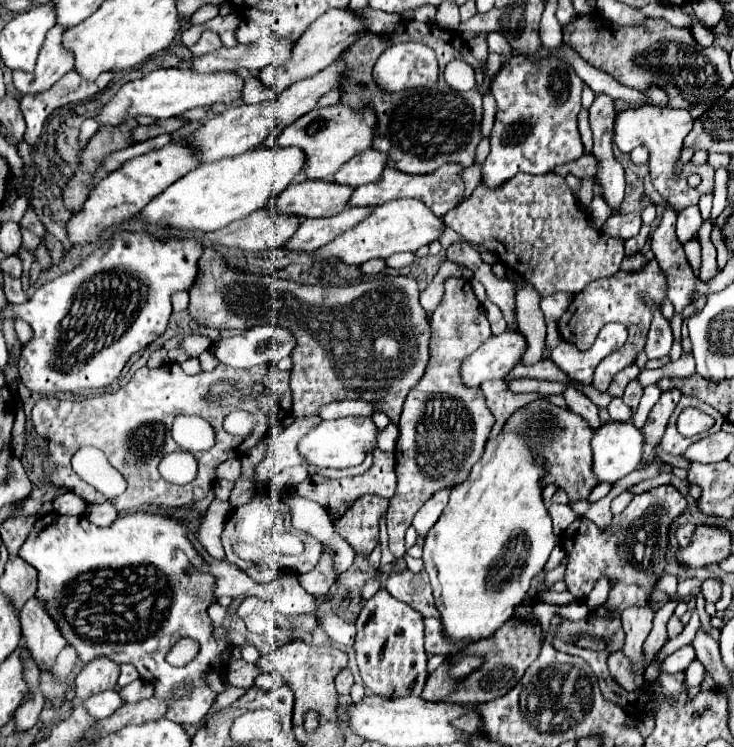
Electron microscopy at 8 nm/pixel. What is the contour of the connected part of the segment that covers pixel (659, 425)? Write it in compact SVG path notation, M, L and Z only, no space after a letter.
M669 389L665 393L661 393L661 399L657 401L657 405L651 409L645 425L641 427L641 435L643 435L643 459L639 463L637 469L641 469L647 461L647 457L653 453L655 445L663 439L663 433L665 433L665 427L667 427L667 421L671 417L671 413L675 411L677 403L681 399L681 393L679 389Z

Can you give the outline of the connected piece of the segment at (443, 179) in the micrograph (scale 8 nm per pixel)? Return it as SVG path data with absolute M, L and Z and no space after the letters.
M457 163L443 165L437 171L427 173L427 175L409 175L409 173L403 173L403 171L397 171L397 169L385 169L383 181L379 185L357 187L349 205L383 205L383 203L393 201L393 199L413 197L413 199L425 201L431 207L431 211L435 211L435 215L443 217L447 211L451 211L463 199L463 193L465 193L465 183L461 179L463 169L465 167L457 165Z

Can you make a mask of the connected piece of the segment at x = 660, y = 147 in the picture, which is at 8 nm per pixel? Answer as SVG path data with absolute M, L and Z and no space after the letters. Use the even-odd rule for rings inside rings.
M637 107L637 109L623 109L615 115L615 143L621 151L633 151L635 147L643 145L649 149L651 157L649 157L649 171L653 177L653 185L655 189L667 199L667 203L675 209L681 211L687 205L697 205L699 195L713 191L713 175L715 171L703 163L699 167L693 167L691 163L687 163L681 171L681 175L675 179L673 175L673 167L675 161L679 159L679 153L683 149L683 139L685 135L691 131L693 125L693 117L683 111L683 109L669 109L669 107ZM689 175L699 175L701 183L697 187L689 185Z

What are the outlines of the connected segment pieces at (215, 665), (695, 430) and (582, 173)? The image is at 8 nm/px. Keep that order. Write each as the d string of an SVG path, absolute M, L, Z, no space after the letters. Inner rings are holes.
M137 511L119 515L109 527L97 527L83 515L57 517L57 513L47 513L35 521L31 533L19 549L19 557L39 571L39 589L35 595L47 603L51 617L55 617L63 637L77 649L83 663L89 663L99 655L111 657L119 663L131 663L139 671L141 679L155 687L155 697L167 703L167 719L181 725L199 725L217 697L203 677L207 673L225 675L227 665L223 663L221 653L231 647L227 635L233 629L223 629L223 635L215 633L213 621L207 615L209 605L217 601L213 595L215 577L207 573L205 559L187 537L187 521L161 513ZM185 637L199 643L199 653L191 663L173 667L165 661L165 657L173 645ZM177 687L185 687L187 693L183 697L175 697L173 693Z
M685 409L677 419L677 431L683 437L693 437L699 433L705 433L713 427L713 417L701 413L699 409Z
M593 153L589 155L583 155L579 161L571 161L559 169L555 169L555 173L559 173L561 177L565 177L567 173L573 173L575 177L579 179L585 179L585 177L595 177L597 175L597 159Z

